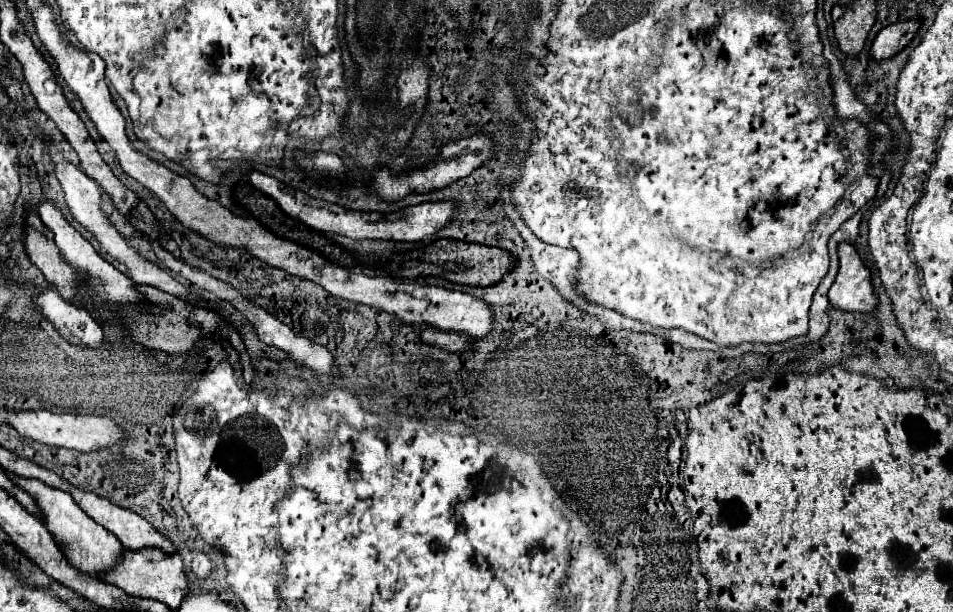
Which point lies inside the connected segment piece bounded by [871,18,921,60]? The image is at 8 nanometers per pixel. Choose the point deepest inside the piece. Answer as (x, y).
(894, 38)

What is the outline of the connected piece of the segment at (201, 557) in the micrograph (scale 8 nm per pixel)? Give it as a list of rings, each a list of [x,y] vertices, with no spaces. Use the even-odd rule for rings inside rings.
[[[198,552],[195,555],[191,570],[199,579],[207,579],[214,573],[209,556],[203,552]]]

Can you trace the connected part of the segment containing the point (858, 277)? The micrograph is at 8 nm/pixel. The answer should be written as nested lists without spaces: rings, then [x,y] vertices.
[[[847,242],[839,246],[839,274],[829,288],[829,300],[835,308],[863,314],[873,312],[879,304],[869,268]]]

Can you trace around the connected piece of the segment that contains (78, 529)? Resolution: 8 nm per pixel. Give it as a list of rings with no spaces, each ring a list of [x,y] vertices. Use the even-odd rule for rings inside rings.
[[[9,474],[9,476],[13,478],[13,482],[17,480],[19,486],[25,486],[25,490],[29,490],[29,494],[33,494],[33,498],[37,498],[37,504],[39,504],[41,512],[45,514],[43,522],[45,522],[47,530],[53,534],[53,538],[57,540],[57,544],[61,546],[61,550],[65,552],[65,556],[69,558],[69,562],[73,566],[77,566],[79,570],[99,578],[101,570],[111,570],[121,560],[121,550],[123,550],[121,542],[113,534],[109,534],[107,530],[103,530],[103,526],[99,526],[95,520],[91,520],[73,502],[69,492],[49,488],[37,480],[23,480],[23,478],[17,478],[15,474]]]

